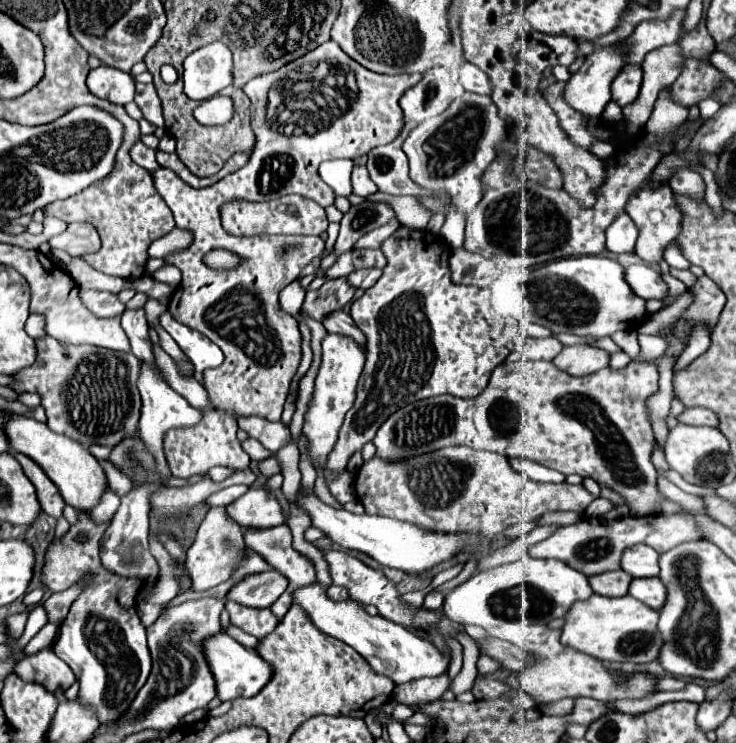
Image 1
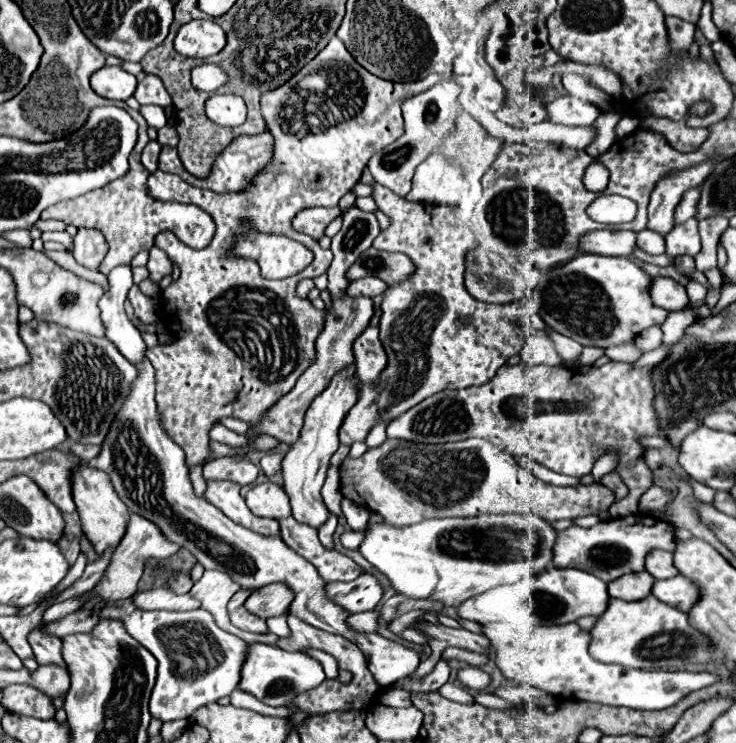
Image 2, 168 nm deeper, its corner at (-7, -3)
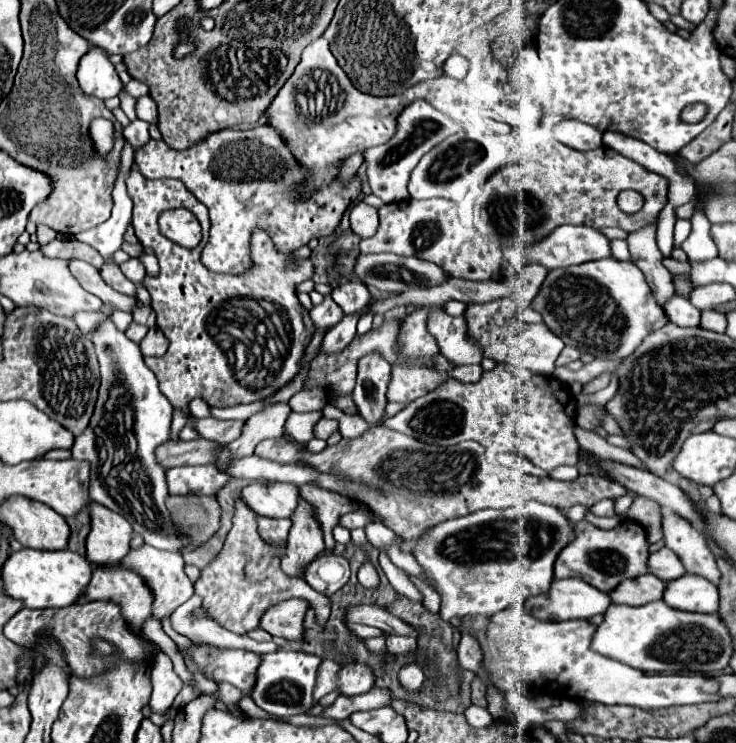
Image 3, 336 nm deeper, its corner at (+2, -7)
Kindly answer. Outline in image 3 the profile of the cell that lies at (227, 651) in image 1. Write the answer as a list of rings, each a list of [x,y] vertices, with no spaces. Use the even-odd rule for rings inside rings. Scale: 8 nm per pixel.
[[[277,649],[275,653],[263,655],[261,665],[257,669],[257,681],[251,691],[251,699],[265,711],[277,717],[291,717],[299,713],[309,713],[315,705],[313,701],[313,687],[317,679],[317,669],[321,665],[321,657],[299,653],[299,651],[285,651]]]

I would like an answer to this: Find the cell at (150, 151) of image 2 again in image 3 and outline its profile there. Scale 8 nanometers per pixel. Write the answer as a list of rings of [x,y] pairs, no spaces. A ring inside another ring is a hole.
[[[135,119],[135,121],[131,121],[131,123],[123,129],[123,135],[125,135],[125,139],[133,145],[133,149],[139,149],[139,147],[143,145],[143,141],[147,141],[147,139],[149,139],[147,123],[143,123],[143,121]]]

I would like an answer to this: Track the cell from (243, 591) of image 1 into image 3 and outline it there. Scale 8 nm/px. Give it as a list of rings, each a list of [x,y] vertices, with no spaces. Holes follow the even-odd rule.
[[[287,599],[279,605],[273,605],[267,609],[261,617],[259,627],[269,631],[271,635],[279,635],[289,641],[299,641],[303,639],[305,627],[305,613],[309,609],[309,603],[303,599]]]

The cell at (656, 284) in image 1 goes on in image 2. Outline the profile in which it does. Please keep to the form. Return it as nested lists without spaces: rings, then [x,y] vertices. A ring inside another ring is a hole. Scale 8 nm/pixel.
[[[652,277],[650,297],[658,307],[666,311],[680,311],[682,307],[688,305],[688,295],[684,285],[680,285],[670,277]]]

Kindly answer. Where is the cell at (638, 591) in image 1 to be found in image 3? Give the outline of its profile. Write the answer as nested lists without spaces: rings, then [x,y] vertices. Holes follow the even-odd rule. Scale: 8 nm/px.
[[[685,575],[667,583],[663,601],[681,611],[693,613],[717,613],[719,611],[719,589],[715,583],[697,577]]]

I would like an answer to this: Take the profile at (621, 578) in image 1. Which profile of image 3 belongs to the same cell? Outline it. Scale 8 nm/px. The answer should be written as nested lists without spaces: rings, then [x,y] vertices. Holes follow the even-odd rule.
[[[647,573],[643,577],[635,577],[631,581],[623,581],[611,595],[613,603],[625,603],[625,605],[645,605],[651,601],[659,601],[663,597],[667,583],[659,577]]]

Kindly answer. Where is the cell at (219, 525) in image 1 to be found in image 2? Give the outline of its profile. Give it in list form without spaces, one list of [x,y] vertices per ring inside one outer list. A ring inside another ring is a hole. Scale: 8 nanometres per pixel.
[[[204,571],[204,575],[196,581],[196,585],[190,589],[190,595],[202,601],[202,609],[210,611],[216,619],[216,625],[236,637],[240,637],[246,643],[270,643],[276,645],[278,637],[272,633],[246,633],[238,627],[234,627],[230,623],[228,611],[226,611],[226,603],[230,601],[230,597],[238,591],[236,583],[228,577],[228,573],[220,573],[220,571]]]

